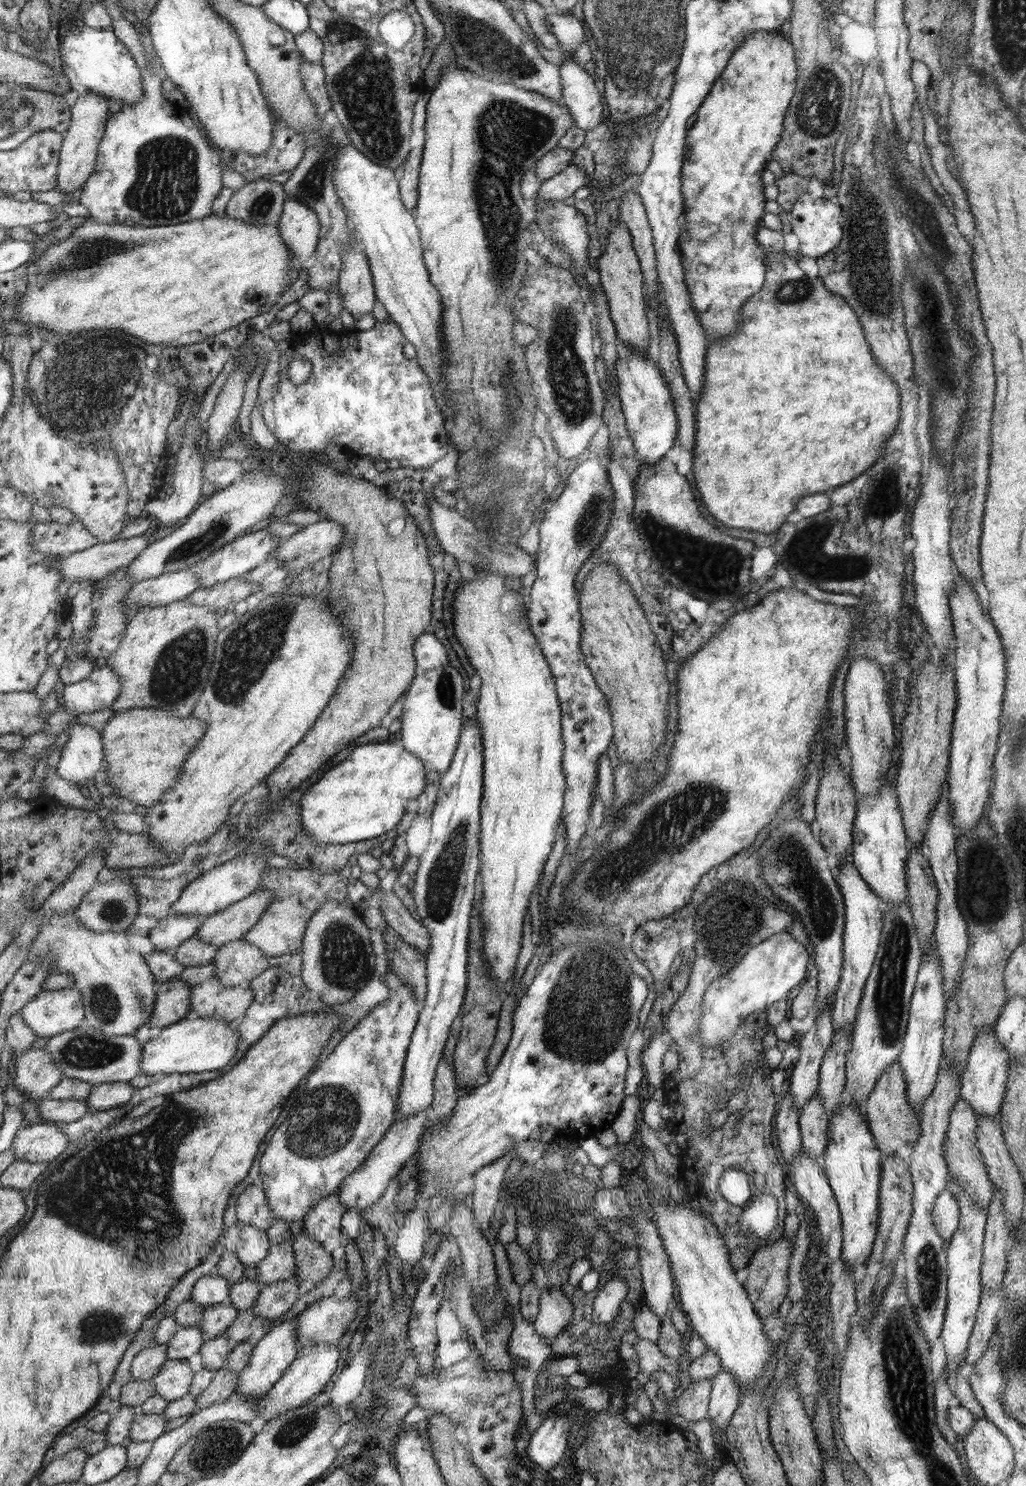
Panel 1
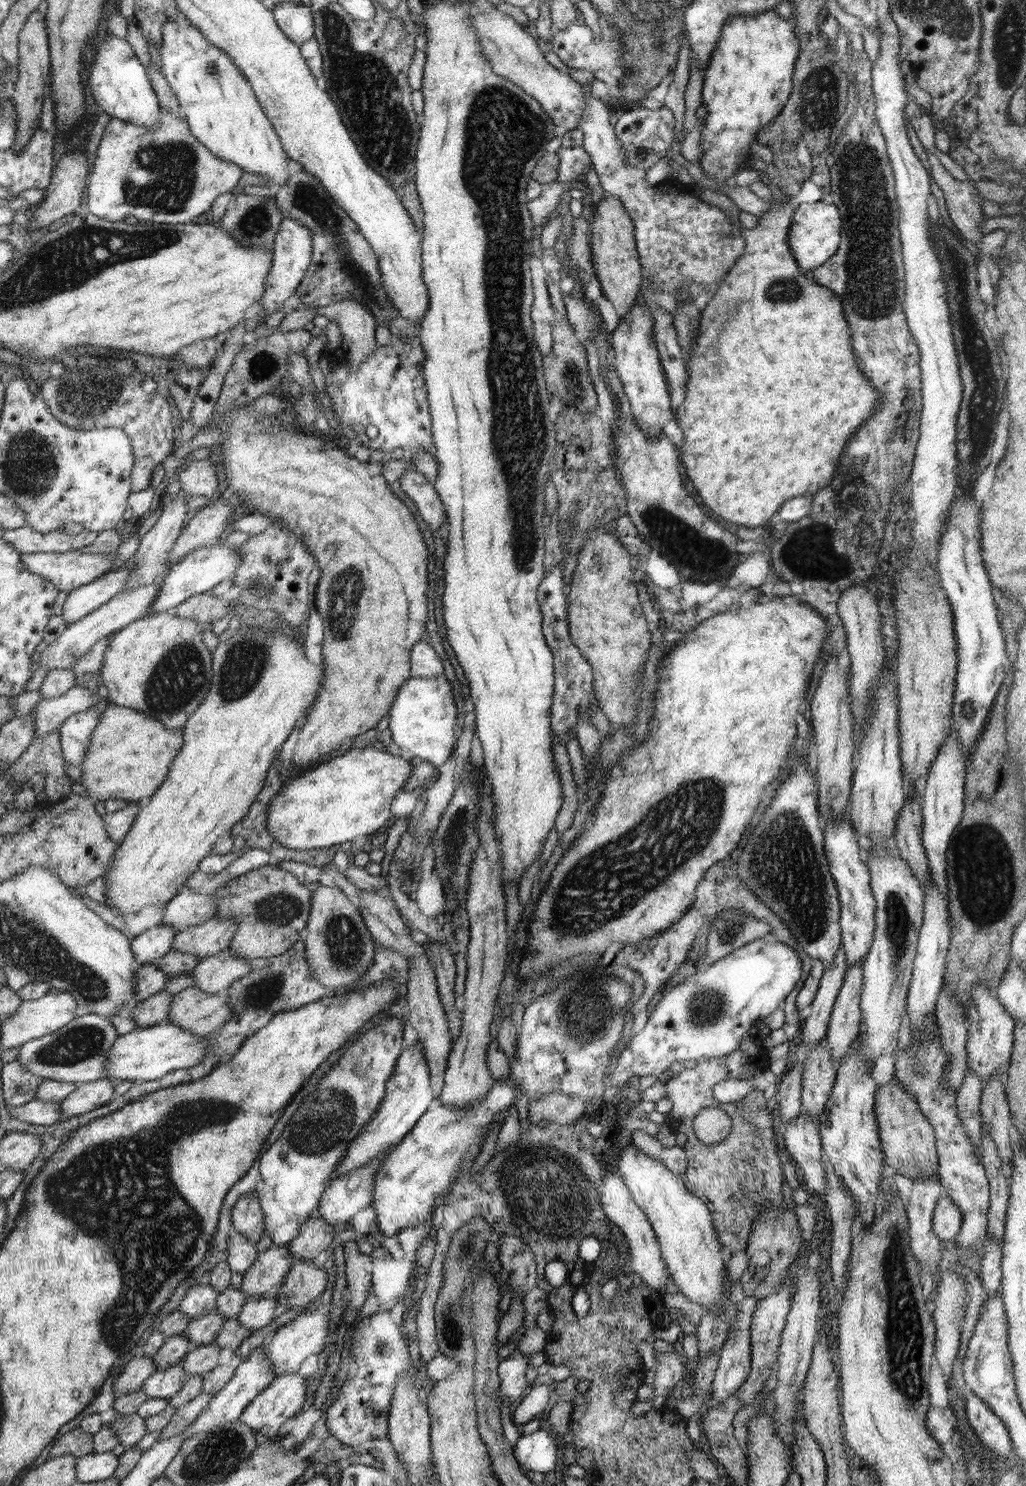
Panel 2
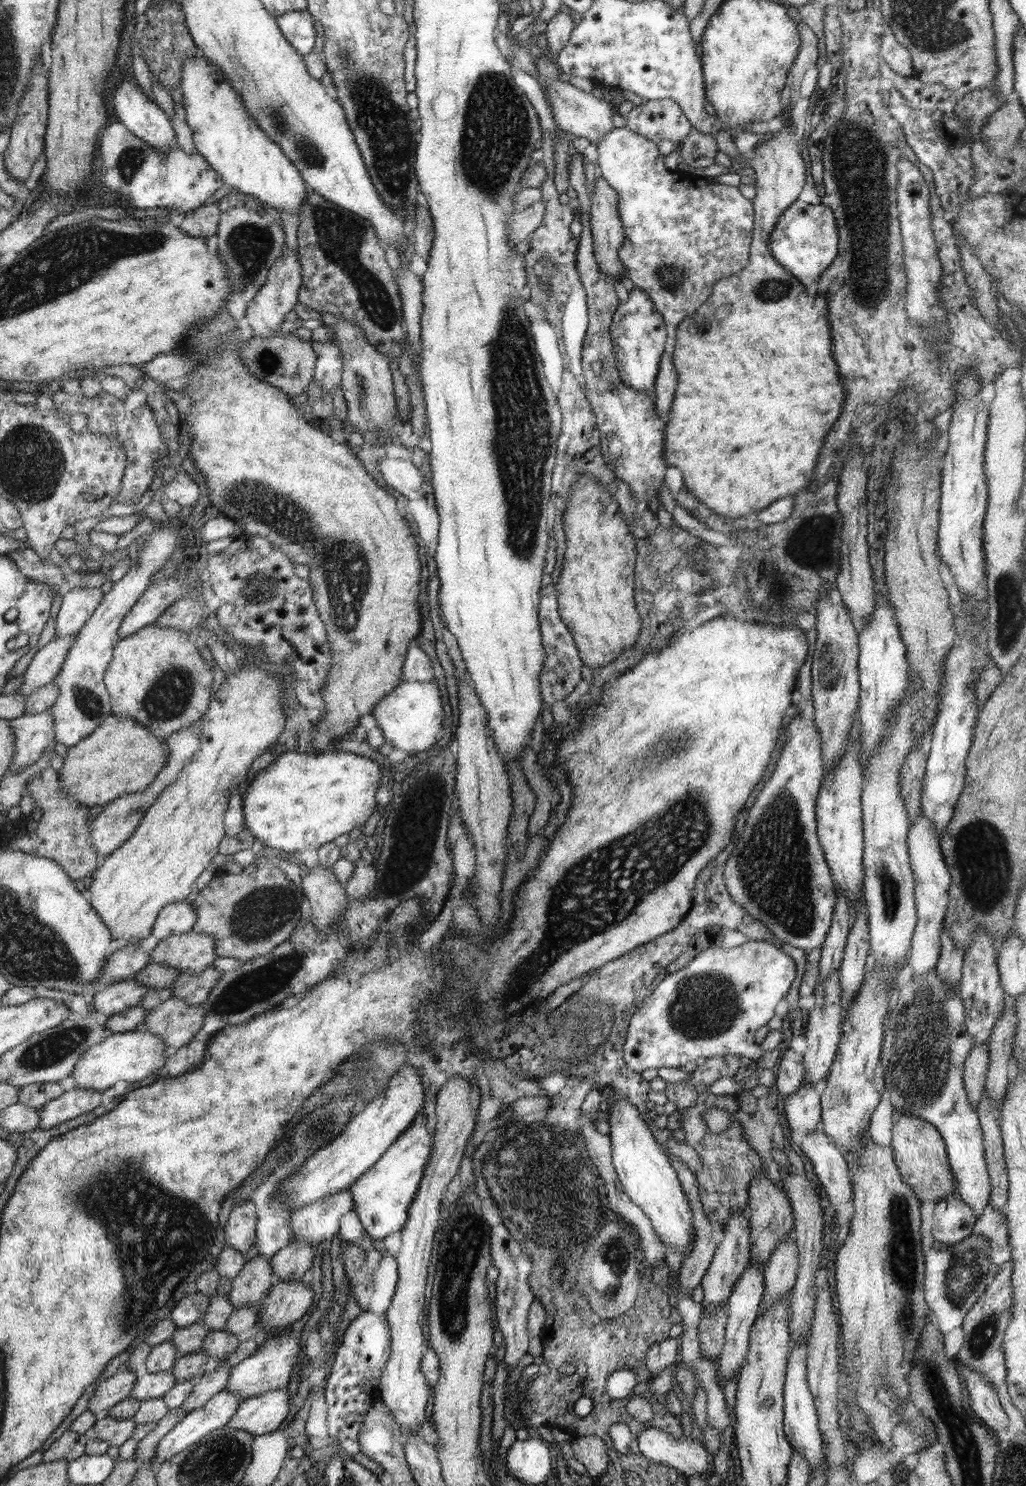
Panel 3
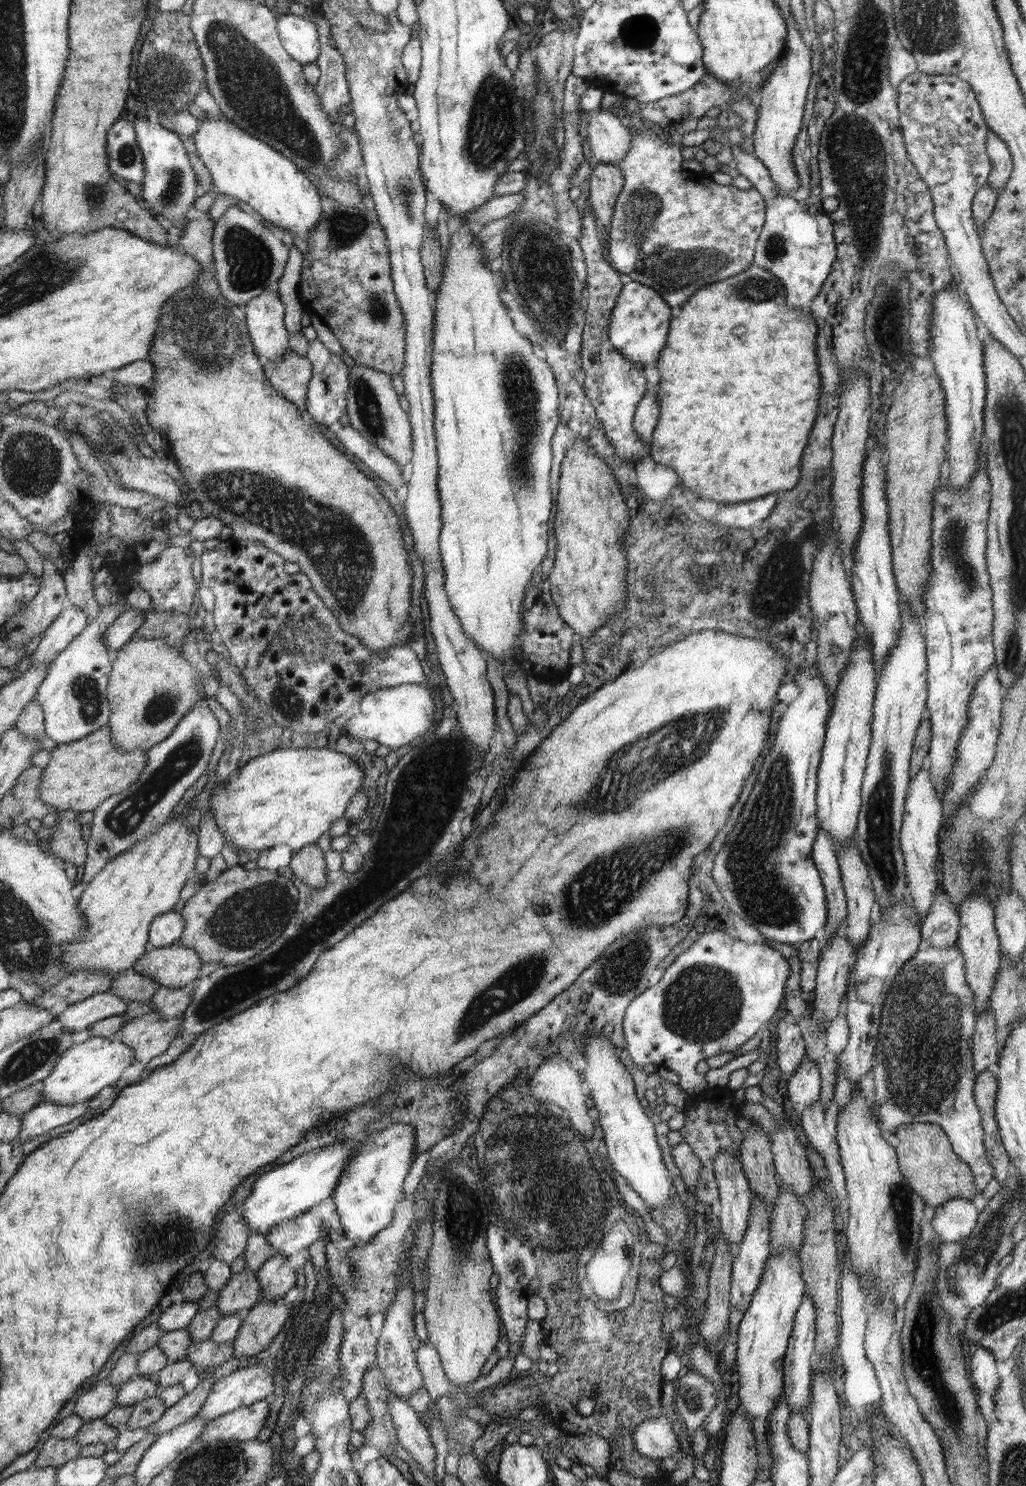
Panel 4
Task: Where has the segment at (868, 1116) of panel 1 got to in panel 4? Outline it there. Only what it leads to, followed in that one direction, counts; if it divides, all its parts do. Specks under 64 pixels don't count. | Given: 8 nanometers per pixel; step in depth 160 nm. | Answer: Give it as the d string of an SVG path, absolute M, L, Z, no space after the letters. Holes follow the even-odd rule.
M914 1122L899 1126L895 1135L900 1141L895 1147L900 1170L924 1203L938 1207L953 1199L972 1201L977 1196L974 1173L953 1151L940 1125Z

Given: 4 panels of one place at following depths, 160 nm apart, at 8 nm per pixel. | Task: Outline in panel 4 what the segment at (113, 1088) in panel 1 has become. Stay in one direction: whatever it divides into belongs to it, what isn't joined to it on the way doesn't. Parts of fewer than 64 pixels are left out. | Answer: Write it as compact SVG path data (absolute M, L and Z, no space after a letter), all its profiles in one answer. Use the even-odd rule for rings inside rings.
M40 1102L32 1110L22 1115L18 1137L27 1140L27 1138L40 1136L54 1128L75 1121L88 1112L88 1108L86 1103L62 1106L54 1102Z

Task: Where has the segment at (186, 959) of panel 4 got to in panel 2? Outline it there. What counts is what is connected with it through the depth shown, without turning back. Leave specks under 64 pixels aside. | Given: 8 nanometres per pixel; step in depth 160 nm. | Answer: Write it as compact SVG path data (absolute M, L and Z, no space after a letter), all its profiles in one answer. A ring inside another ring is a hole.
M212 918L202 925L178 932L172 951L192 955L198 960L214 957L229 949L237 932L238 925L232 919Z

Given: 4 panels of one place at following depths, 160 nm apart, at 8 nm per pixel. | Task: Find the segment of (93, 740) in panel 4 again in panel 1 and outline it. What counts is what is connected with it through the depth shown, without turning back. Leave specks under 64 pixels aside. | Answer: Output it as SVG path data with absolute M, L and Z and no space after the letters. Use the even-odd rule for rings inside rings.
M138 708L124 712L114 712L101 732L104 740L104 772L111 786L117 788L117 794L123 799L131 800L136 806L158 805L165 796L165 790L177 782L187 754L193 746L205 736L205 722L193 716L180 719L170 715L170 712L156 708Z

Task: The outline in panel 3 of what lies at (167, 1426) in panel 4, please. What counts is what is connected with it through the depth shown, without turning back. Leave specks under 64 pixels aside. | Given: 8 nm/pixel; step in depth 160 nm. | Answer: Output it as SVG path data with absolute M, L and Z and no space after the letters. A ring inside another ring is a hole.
M217 1363L211 1366L202 1375L200 1383L194 1386L192 1394L186 1398L186 1402L180 1406L180 1411L186 1414L204 1407L212 1397L222 1392L226 1388L226 1383L232 1366L225 1363Z

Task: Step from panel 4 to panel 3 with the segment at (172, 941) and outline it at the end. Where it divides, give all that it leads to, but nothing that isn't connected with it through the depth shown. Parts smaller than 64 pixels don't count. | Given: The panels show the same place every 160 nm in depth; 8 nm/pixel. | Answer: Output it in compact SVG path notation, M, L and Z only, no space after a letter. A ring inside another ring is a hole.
M173 902L160 912L152 936L159 941L173 935L190 933L196 924L196 912L187 902Z

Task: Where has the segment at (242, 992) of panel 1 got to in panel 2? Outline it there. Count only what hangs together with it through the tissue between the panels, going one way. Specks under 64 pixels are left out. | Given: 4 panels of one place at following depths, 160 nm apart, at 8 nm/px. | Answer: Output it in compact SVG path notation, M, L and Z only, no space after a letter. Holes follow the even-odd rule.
M195 987L173 996L167 1018L194 1036L206 1036L230 1019L227 993L206 994Z

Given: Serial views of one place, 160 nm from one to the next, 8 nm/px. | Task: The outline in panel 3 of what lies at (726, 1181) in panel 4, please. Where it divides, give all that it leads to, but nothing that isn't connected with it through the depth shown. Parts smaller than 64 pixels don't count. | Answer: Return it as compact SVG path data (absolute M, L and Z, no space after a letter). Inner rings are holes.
M738 1211L730 1215L728 1222L725 1224L724 1238L717 1245L714 1256L711 1260L711 1266L707 1268L706 1274L702 1277L701 1284L703 1288L704 1313L715 1313L715 1310L722 1304L726 1304L734 1283L744 1269L751 1262L750 1252L750 1221L748 1212Z

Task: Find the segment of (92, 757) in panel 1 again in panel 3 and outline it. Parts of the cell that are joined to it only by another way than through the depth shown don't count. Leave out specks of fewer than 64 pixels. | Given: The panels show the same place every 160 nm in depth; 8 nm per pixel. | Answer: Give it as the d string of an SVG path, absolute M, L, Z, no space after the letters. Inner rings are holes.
M157 524L152 533L148 534L150 540L141 541L138 561L122 580L114 583L112 589L104 594L98 608L94 609L92 616L77 632L66 658L61 664L58 676L53 683L58 687L58 698L50 708L50 715L54 723L55 742L67 747L73 747L84 741L112 714L112 696L105 686L105 673L113 662L115 645L120 638L122 621L133 610L133 606L140 600L142 593L152 584L152 576L162 570L164 564L170 562L168 557L180 546L176 542L174 530Z

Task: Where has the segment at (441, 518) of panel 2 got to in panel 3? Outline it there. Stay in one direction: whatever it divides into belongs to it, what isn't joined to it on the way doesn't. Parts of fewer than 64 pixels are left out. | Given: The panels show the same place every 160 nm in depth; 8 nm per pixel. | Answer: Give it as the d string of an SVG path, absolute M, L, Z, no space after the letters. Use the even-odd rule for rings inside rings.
M395 454L380 458L378 471L382 479L391 490L404 500L424 499L426 493L422 491L424 476L412 462L396 458Z

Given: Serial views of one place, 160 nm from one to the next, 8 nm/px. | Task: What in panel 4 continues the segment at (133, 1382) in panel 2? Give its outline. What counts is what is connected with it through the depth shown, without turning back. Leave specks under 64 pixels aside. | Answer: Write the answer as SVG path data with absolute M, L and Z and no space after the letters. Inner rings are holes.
M106 1379L89 1390L83 1390L74 1404L73 1414L82 1421L102 1419L116 1406L118 1389Z

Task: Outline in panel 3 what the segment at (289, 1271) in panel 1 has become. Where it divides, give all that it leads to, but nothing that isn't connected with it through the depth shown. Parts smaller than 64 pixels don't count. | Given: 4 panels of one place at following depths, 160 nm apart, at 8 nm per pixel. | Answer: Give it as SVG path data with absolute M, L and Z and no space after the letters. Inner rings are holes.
M258 1255L247 1261L241 1273L231 1279L231 1290L227 1297L235 1309L241 1306L257 1307L269 1293L274 1285L269 1260Z

